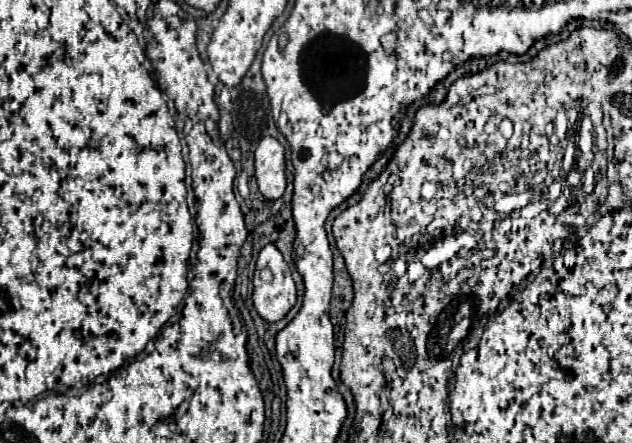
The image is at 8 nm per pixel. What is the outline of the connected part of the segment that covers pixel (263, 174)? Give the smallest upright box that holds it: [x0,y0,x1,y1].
[254,137,286,201]

